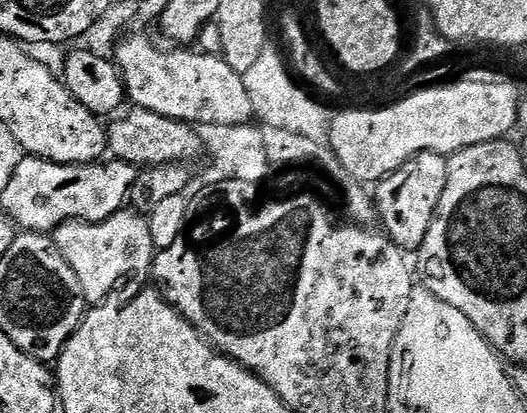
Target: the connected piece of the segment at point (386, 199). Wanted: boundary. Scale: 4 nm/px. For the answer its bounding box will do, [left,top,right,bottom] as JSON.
[373,151,447,252]

